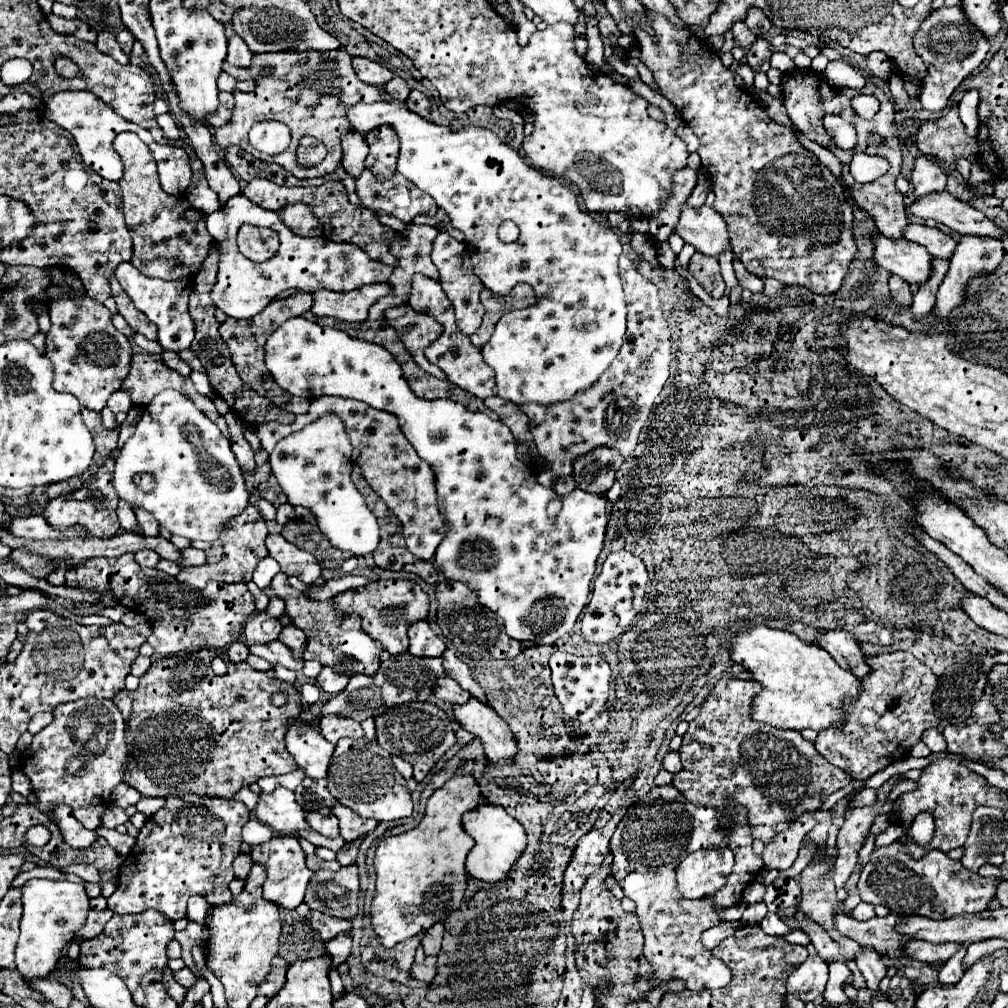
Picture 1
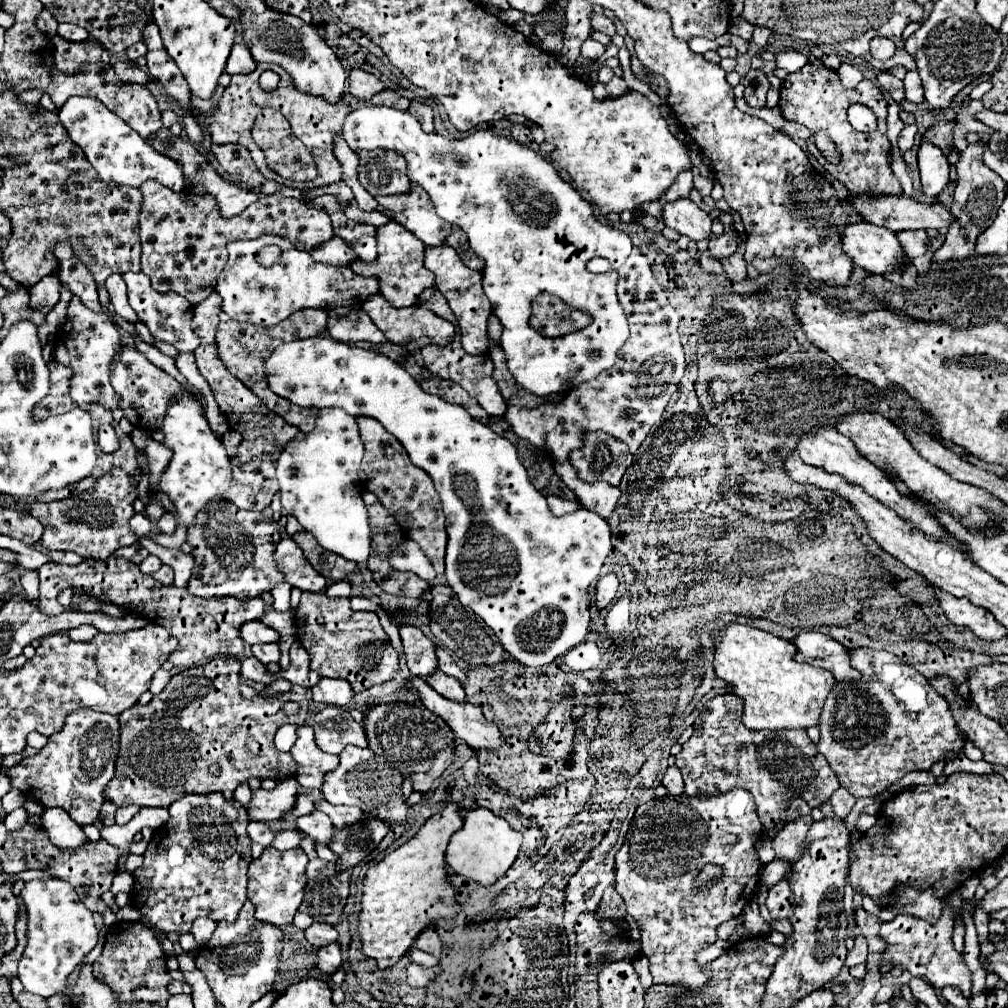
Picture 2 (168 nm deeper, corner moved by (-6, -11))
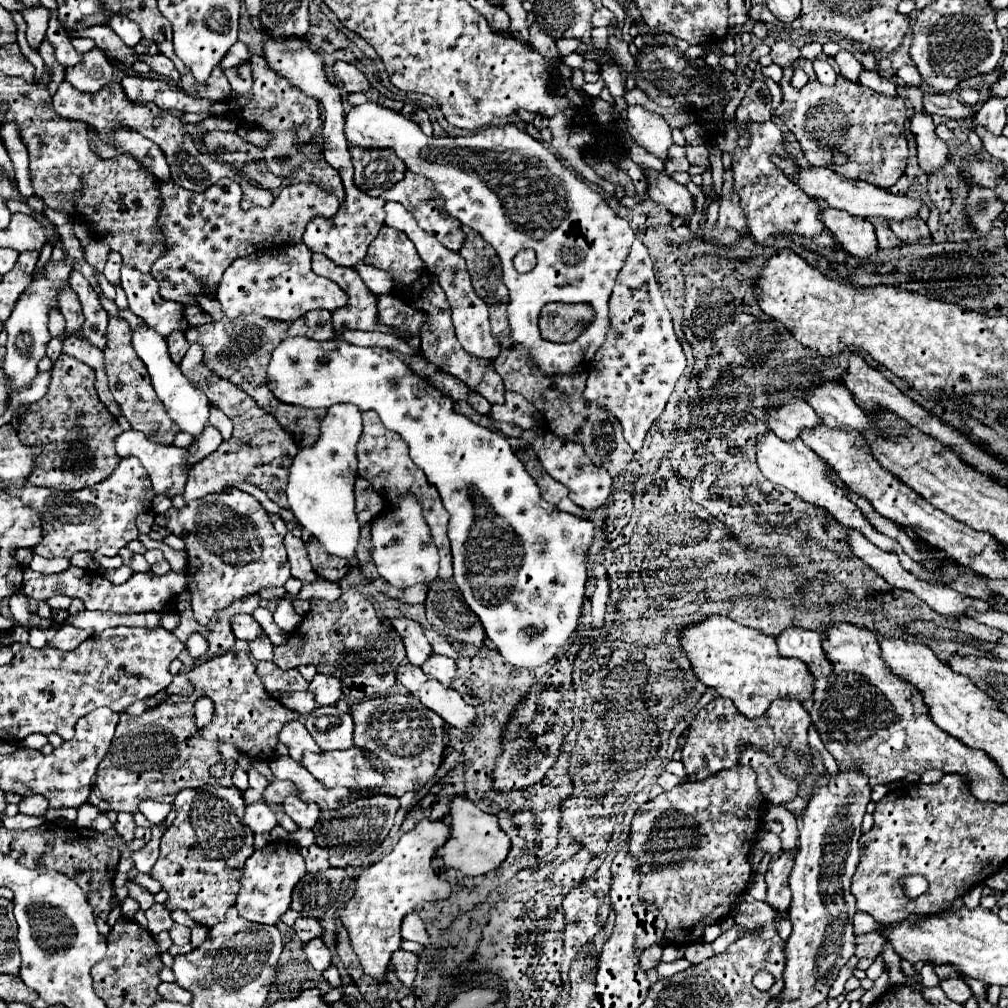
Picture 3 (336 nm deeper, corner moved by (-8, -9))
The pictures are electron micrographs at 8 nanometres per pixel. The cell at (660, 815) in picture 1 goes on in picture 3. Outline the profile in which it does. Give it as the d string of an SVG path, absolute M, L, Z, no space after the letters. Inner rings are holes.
M735 765L733 769L725 769L697 783L679 783L637 809L631 821L629 853L637 859L641 877L639 897L649 905L655 905L667 921L663 943L671 941L683 945L701 941L709 925L715 925L731 913L731 907L741 899L751 879L749 855L761 831L763 803L765 799L755 785L755 771L751 767Z

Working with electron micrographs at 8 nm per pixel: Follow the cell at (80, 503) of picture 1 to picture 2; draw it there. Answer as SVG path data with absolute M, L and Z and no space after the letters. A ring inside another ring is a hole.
M115 467L113 471L109 471L107 475L103 475L95 487L91 489L91 495L87 497L79 497L77 501L73 499L63 499L63 501L53 501L53 503L39 503L35 501L29 509L29 513L39 519L45 527L43 537L41 537L41 545L49 551L75 551L79 555L89 555L93 559L107 559L111 557L117 549L127 547L131 543L137 543L137 535L129 529L129 519L135 515L131 503L137 499L137 487L131 485L131 481L127 481L125 471Z

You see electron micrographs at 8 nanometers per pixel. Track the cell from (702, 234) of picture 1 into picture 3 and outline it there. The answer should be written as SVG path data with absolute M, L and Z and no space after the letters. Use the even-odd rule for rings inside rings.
M645 169L649 179L649 197L663 205L671 215L681 219L689 219L695 213L695 199L685 185L675 183L671 177L665 177L665 171L649 171Z

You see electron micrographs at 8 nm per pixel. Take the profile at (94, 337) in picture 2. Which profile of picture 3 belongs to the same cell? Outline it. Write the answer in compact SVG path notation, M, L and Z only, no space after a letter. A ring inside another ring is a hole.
M79 271L71 273L69 283L71 283L71 289L77 293L77 297L81 301L81 307L83 307L83 315L85 315L85 323L81 327L83 337L91 345L95 345L99 349L105 349L105 341L107 341L105 333L107 333L107 325L109 325L109 315L103 309L103 305L99 301L99 295L93 291L89 281Z

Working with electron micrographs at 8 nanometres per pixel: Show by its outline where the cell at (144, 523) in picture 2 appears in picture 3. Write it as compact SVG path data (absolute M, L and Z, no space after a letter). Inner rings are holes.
M143 513L137 517L137 529L139 533L149 533L153 529L153 519L155 519L155 513Z

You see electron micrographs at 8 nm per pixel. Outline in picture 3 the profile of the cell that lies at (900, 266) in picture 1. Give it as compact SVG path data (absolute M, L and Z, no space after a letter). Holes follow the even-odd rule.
M825 209L825 213L821 213L821 221L849 255L855 255L859 259L869 259L879 253L871 221L853 217L849 213L841 213L837 209Z

